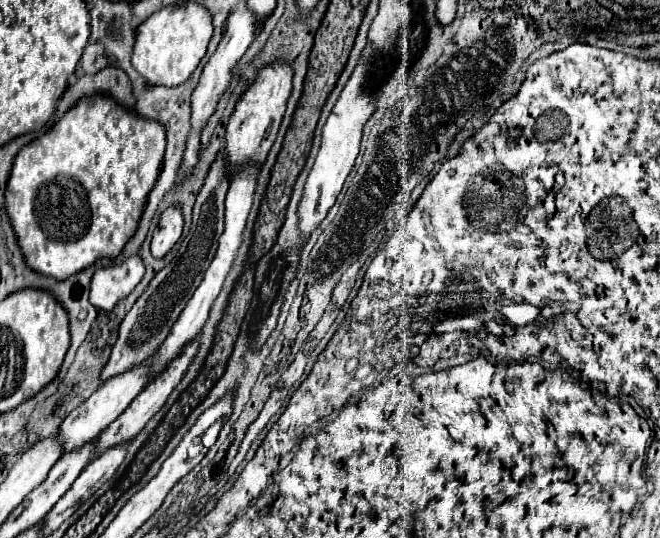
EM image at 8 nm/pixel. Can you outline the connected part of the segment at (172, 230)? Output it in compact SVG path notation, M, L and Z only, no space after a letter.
M169 206L161 218L159 224L153 232L153 240L151 240L151 252L155 258L165 256L173 244L181 238L181 230L183 230L183 212L181 206Z

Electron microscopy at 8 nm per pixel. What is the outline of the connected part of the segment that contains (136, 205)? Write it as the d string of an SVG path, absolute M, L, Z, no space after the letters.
M107 94L83 96L49 132L25 144L13 162L5 188L5 208L27 266L39 274L65 280L99 258L119 256L139 226L163 152L165 130L157 122L145 122Z

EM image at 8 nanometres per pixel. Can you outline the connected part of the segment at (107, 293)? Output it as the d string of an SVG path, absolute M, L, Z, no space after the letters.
M131 256L117 266L101 268L93 274L89 302L97 310L113 310L119 300L127 298L143 278L143 262L139 256Z

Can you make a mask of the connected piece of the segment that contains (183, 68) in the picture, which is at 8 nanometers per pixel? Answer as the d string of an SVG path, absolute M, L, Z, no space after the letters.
M195 2L183 6L165 6L153 12L139 28L137 40L133 46L133 68L149 82L149 84L163 84L163 86L179 86L185 82L197 64L201 62L209 38L213 34L209 12Z

